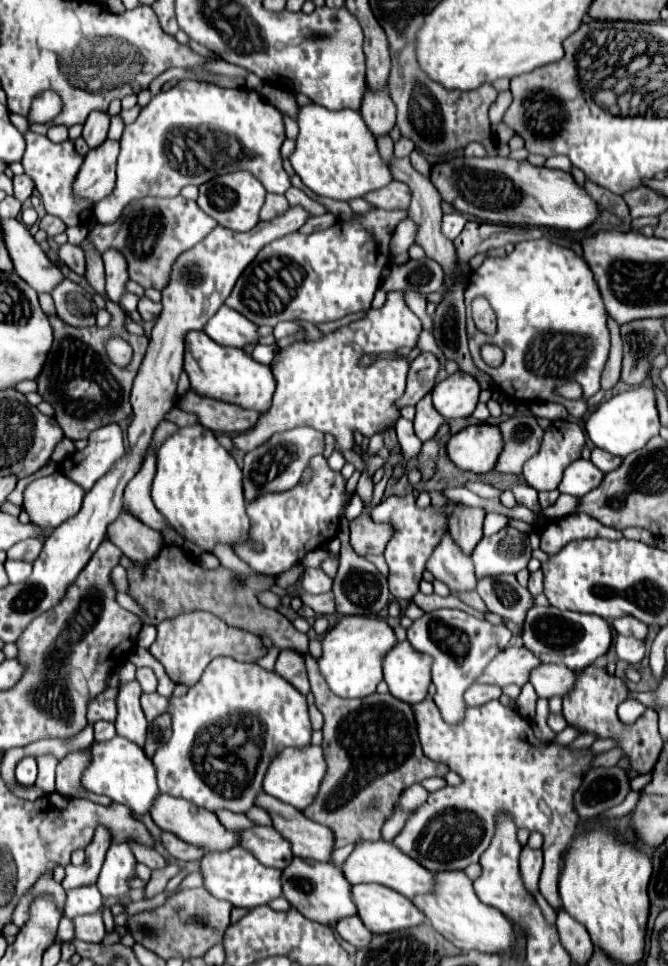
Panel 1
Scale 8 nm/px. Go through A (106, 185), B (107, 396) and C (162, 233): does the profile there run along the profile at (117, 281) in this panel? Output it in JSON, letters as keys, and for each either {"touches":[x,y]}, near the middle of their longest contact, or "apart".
{"A":"apart","B":{"touches":[104,280]},"C":{"touches":[123,257]}}

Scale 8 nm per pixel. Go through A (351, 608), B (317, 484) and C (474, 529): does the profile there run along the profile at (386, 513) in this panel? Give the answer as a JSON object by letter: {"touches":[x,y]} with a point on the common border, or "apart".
{"A":{"touches":[388,589]},"B":"apart","C":{"touches":[446,516]}}

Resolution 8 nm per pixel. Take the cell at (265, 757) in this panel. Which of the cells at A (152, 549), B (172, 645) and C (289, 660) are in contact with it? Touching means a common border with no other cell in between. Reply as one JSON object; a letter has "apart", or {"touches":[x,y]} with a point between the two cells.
{"A":"apart","B":{"touches":[214,659]},"C":{"touches":[289,683]}}

